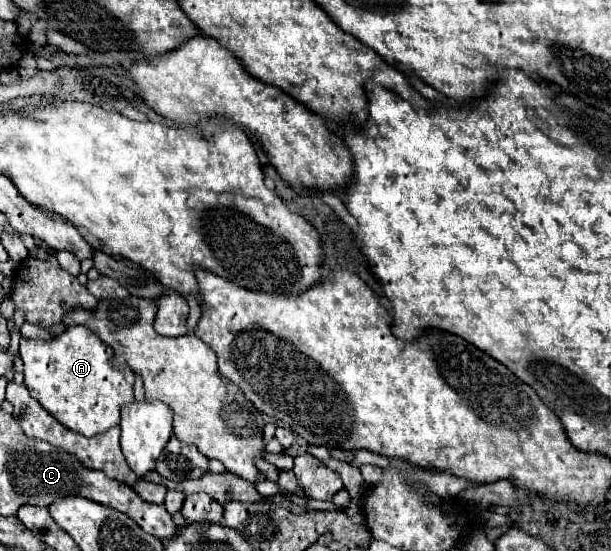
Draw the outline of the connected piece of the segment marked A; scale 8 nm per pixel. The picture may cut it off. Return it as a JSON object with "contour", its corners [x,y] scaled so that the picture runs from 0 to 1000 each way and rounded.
{"contour":[[[137,592],[108,595],[98,610],[85,613],[85,617],[43,617],[43,613],[36,613],[36,617],[33,617],[33,650],[36,650],[36,657],[39,657],[39,697],[46,701],[49,719],[59,722],[59,726],[69,733],[72,744],[79,744],[82,751],[88,751],[88,759],[92,759],[98,770],[105,770],[108,777],[115,777],[115,780],[121,780],[121,784],[131,784],[131,788],[137,788],[137,791],[157,791],[157,788],[173,784],[173,780],[183,777],[183,773],[193,773],[193,766],[196,766],[196,744],[200,744],[209,730],[219,730],[219,686],[223,686],[219,675],[216,675],[213,668],[206,668],[206,664],[190,664],[190,661],[187,661],[183,635],[180,635],[177,628],[170,628],[170,624],[164,621],[164,613],[157,613],[157,606],[151,606],[151,603],[147,603],[144,595],[137,595]]]}

